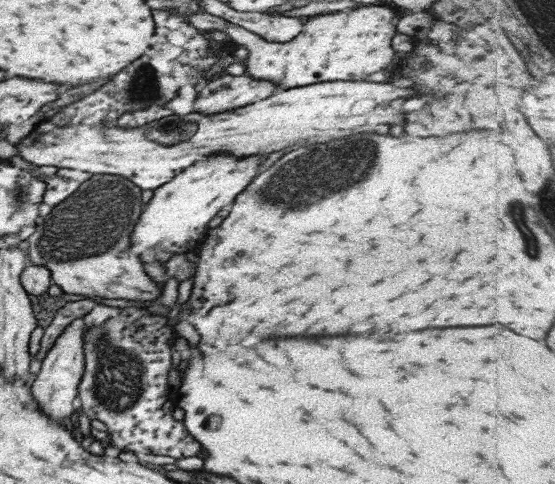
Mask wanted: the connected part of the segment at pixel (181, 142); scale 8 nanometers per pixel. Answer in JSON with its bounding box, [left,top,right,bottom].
[17,80,415,190]

